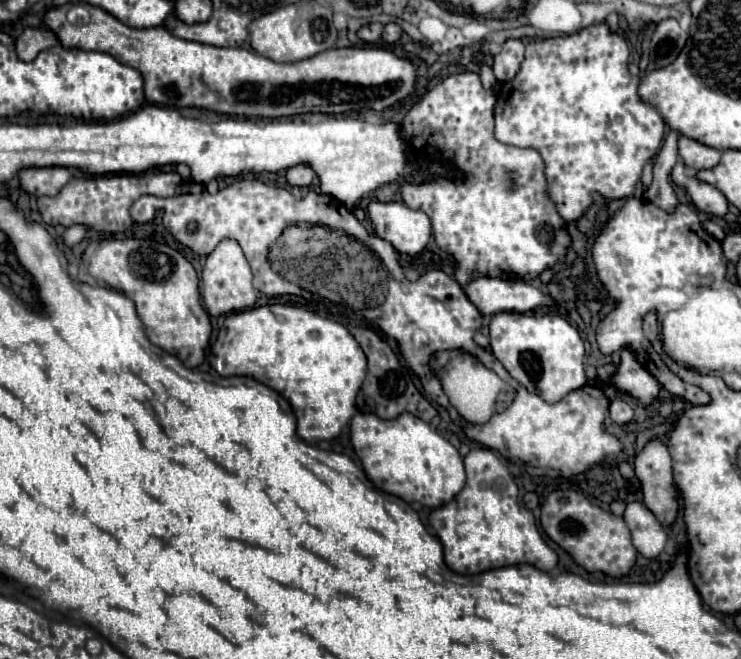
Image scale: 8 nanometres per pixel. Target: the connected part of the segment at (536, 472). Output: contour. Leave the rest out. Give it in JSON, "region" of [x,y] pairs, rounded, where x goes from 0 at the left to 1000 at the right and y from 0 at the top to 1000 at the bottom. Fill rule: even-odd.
{"region":[[[791,583],[750,613],[737,613],[726,598],[715,598],[707,586],[696,586],[696,607],[691,619],[677,628],[667,628],[656,643],[626,643],[626,656],[634,668],[648,671],[664,683],[672,683],[683,698],[710,710],[715,722],[777,722],[788,713],[826,701],[839,689],[842,674],[815,653],[815,634],[821,631],[823,607],[810,586]]]}

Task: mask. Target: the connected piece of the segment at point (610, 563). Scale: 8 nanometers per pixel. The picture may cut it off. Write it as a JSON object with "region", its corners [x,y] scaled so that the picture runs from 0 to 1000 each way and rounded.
{"region":[[[772,744],[745,747],[734,768],[729,795],[734,807],[769,841],[769,847],[794,868],[812,868],[826,877],[845,874],[858,856],[858,832],[850,822],[850,804],[842,786],[829,783],[821,774],[799,768],[785,750]]]}

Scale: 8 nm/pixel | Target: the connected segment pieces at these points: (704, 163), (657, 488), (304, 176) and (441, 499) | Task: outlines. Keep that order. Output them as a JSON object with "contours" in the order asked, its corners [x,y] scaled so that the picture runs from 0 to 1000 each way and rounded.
{"contours":[[[[918,206],[915,212],[915,231],[923,243],[923,249],[934,258],[947,258],[947,255],[961,255],[972,246],[974,231],[958,222],[950,222],[928,206]]],[[[891,665],[874,668],[869,683],[856,698],[858,725],[866,734],[869,765],[899,807],[904,807],[904,795],[910,795],[915,783],[915,741],[907,722],[907,695],[899,674]]],[[[402,249],[402,252],[397,252],[397,255],[391,255],[386,261],[386,270],[389,270],[391,282],[410,285],[410,282],[418,282],[418,276],[424,270],[424,258],[418,252],[413,252],[413,249]]],[[[483,625],[472,640],[472,668],[475,668],[478,686],[489,701],[491,716],[497,719],[497,725],[502,725],[502,734],[513,737],[513,744],[524,750],[534,750],[537,756],[545,756],[545,762],[551,765],[564,762],[578,771],[591,771],[605,765],[626,737],[629,722],[626,722],[626,707],[618,683],[559,628],[545,625],[532,637],[516,637],[507,628]]]]}

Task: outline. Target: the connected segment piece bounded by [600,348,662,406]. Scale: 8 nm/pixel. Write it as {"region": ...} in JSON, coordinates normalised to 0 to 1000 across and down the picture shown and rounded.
{"region":[[[848,528],[837,534],[837,552],[831,564],[821,577],[812,577],[810,583],[815,589],[848,595],[866,616],[877,616],[888,604],[888,595],[893,592],[891,580],[885,580],[885,574],[880,574],[880,568],[874,568],[874,561],[864,555],[864,549],[858,546],[858,534]]]}

